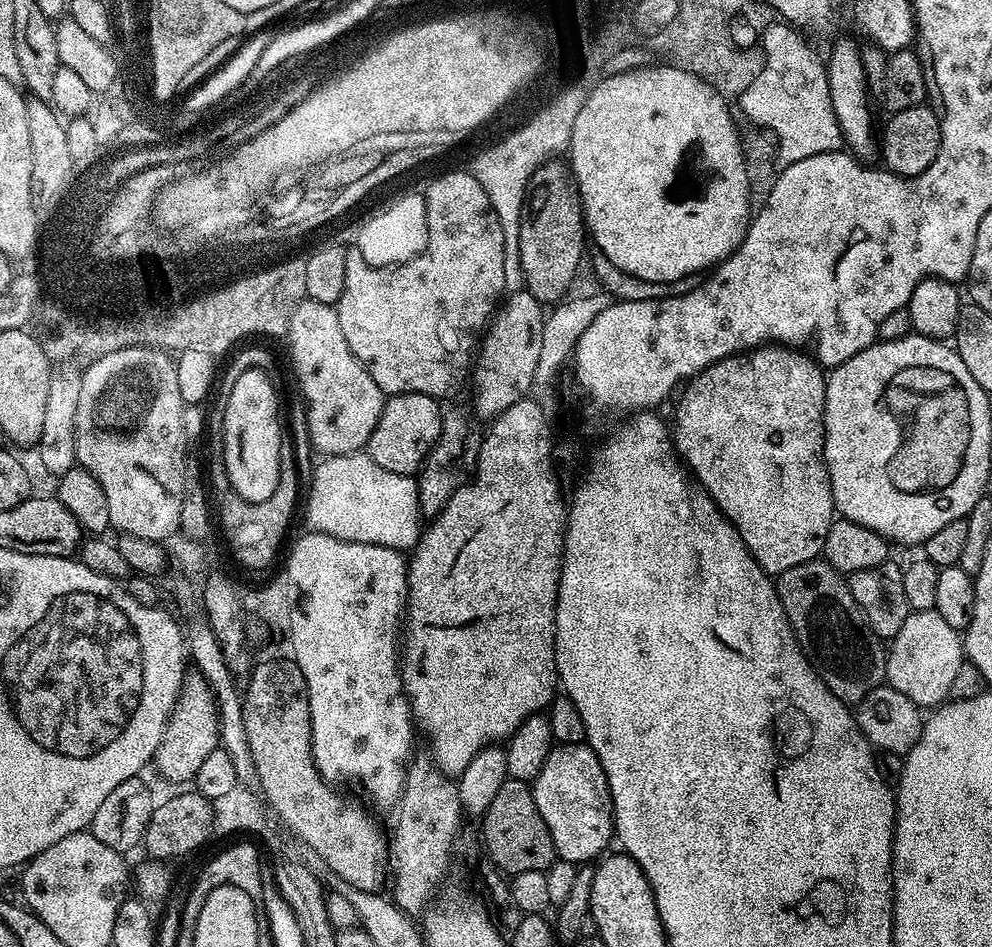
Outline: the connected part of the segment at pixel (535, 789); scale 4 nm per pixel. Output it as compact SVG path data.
M587 743L553 747L530 787L538 814L542 814L542 822L546 822L550 830L559 859L584 866L595 861L608 843L613 843L612 799L606 770L602 770L602 762L598 762L594 750Z

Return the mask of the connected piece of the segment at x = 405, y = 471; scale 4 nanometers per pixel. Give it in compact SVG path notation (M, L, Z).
M404 392L400 396L388 396L378 418L378 426L374 426L368 439L366 455L378 462L382 470L415 477L424 467L428 451L440 437L444 421L444 412L440 404L441 401L437 397L427 396L421 392Z

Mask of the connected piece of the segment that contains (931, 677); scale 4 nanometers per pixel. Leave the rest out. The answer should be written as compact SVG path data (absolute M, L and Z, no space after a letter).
M935 610L930 612L909 611L902 630L891 637L886 648L888 671L887 687L906 694L910 702L921 709L932 710L948 700L948 691L956 675L958 666L966 662L961 633L950 626Z

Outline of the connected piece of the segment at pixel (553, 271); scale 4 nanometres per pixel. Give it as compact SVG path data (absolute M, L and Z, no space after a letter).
M562 160L540 165L527 189L519 226L519 254L525 289L536 300L554 304L567 295L582 266L584 240L586 244L583 204L571 167Z

